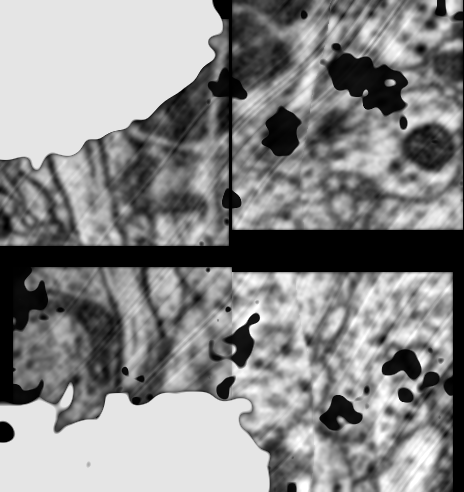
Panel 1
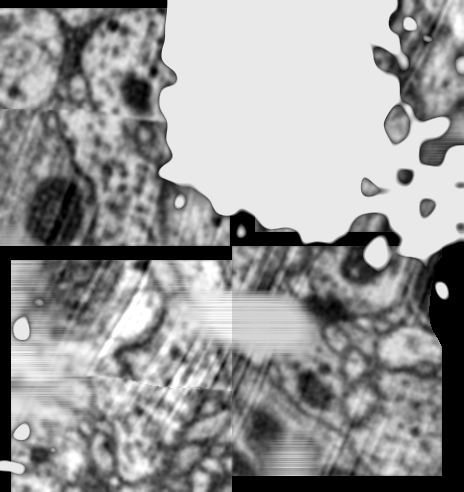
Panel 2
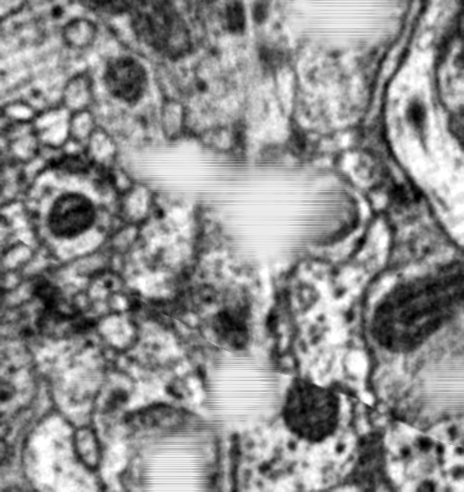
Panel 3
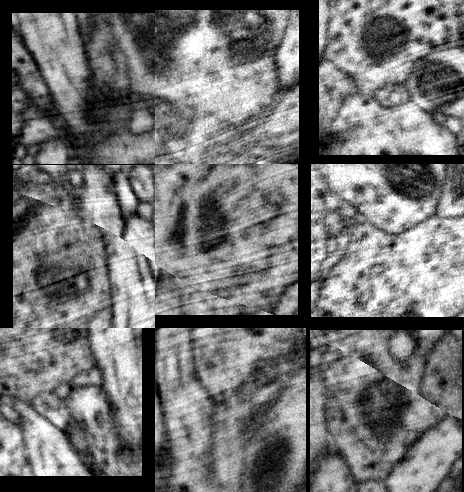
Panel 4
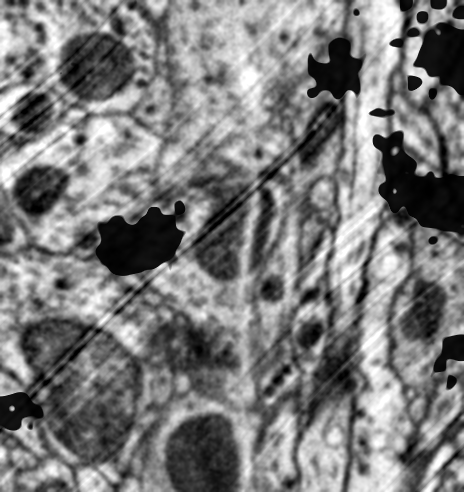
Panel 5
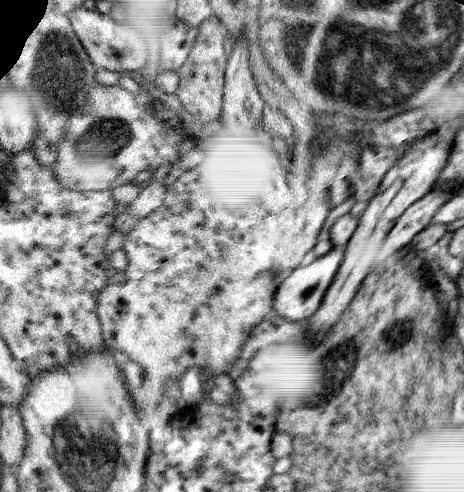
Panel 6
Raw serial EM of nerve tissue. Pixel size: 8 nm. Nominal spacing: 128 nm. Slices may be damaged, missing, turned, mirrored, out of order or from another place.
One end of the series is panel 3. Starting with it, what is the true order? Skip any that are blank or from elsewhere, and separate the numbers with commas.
3, 2, 6, 1, 4, 5

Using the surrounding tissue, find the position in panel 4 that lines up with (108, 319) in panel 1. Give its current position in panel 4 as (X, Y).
(106, 289)

